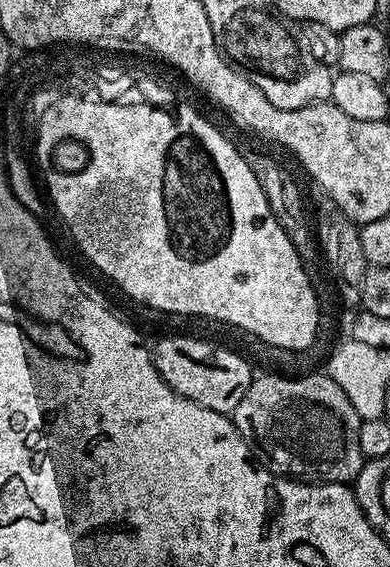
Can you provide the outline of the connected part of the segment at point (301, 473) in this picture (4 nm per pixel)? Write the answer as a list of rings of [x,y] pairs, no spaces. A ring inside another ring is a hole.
[[[266,372],[252,377],[241,404],[233,412],[233,421],[237,432],[251,449],[251,457],[259,465],[292,480],[305,482],[342,482],[354,483],[365,461],[361,452],[359,423],[361,421],[357,408],[349,404],[349,396],[337,388],[337,384],[326,373],[300,376],[284,376],[278,372]]]

